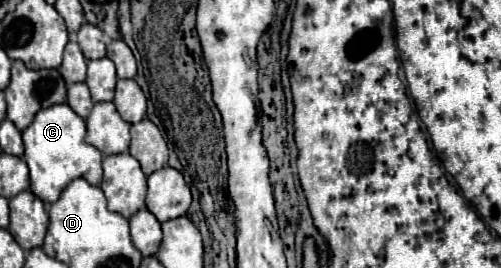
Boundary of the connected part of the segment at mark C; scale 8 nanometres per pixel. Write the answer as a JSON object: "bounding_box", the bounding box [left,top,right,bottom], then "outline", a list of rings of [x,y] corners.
{"bounding_box":[23,104,101,204],"outline":[[[55,104],[37,112],[31,126],[23,130],[23,144],[23,160],[31,172],[31,192],[43,202],[53,204],[63,188],[75,178],[85,178],[93,186],[101,184],[101,152],[85,142],[85,120],[79,118],[67,104]]]}

